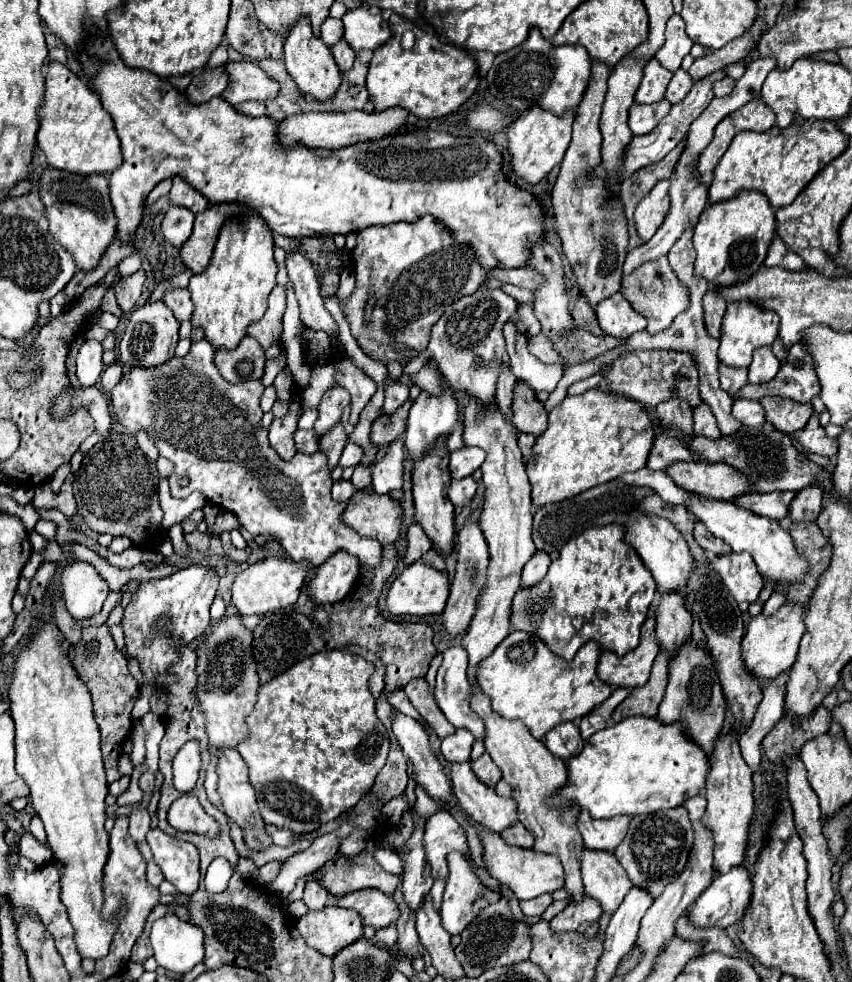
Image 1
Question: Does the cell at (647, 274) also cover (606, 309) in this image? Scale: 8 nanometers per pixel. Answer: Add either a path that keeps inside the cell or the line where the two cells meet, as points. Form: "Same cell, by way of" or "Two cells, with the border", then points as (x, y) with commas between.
Two cells, with the border (620, 291), (623, 293), (623, 296), (625, 296), (625, 298), (631, 303), (631, 306), (637, 312), (640, 312), (647, 319), (648, 324), (646, 330)

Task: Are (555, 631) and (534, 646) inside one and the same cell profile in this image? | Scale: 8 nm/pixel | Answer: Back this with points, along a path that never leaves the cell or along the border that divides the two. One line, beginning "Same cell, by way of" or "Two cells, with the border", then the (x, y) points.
Two cells, with the border (512, 631), (522, 630), (531, 634), (535, 633), (547, 643), (547, 646), (555, 654), (565, 659)

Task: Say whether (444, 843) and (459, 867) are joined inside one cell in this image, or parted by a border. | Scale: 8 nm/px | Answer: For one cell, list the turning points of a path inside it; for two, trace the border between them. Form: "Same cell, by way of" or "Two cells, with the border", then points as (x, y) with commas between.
Two cells, with the border (446, 883), (449, 879), (449, 863), (447, 856), (450, 855), (451, 852), (456, 851), (468, 856)

